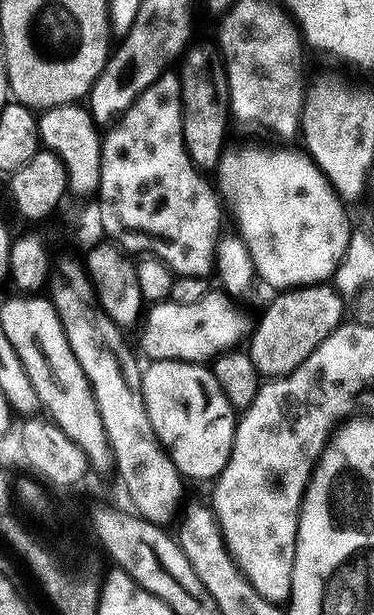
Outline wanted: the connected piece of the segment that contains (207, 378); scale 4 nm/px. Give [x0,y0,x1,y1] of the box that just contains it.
[141,358,237,479]

